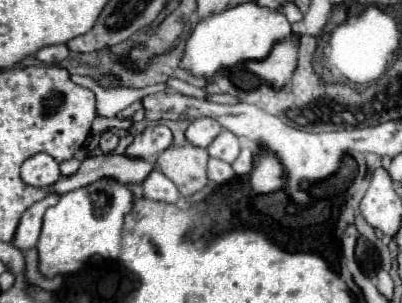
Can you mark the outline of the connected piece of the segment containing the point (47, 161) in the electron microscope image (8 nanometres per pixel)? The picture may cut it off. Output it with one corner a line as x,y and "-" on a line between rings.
36,153
22,163
22,181
32,187
48,189
62,179
58,163
48,153

